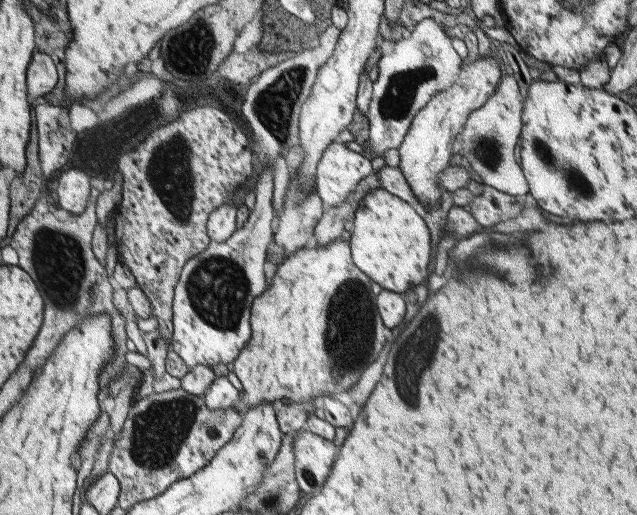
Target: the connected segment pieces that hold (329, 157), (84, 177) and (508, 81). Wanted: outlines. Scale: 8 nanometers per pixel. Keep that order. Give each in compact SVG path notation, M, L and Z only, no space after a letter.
M335 140L326 148L317 166L317 195L324 206L338 206L347 200L363 178L372 173L370 158Z
M70 170L59 174L53 184L59 194L59 201L66 210L74 214L84 214L88 210L93 195L92 178L84 170Z
M501 76L496 92L489 96L487 103L474 110L466 121L465 129L461 130L460 153L470 162L474 172L482 178L484 185L491 186L502 192L522 196L528 194L528 183L518 160L516 160L516 146L520 140L522 130L522 94L514 76Z

